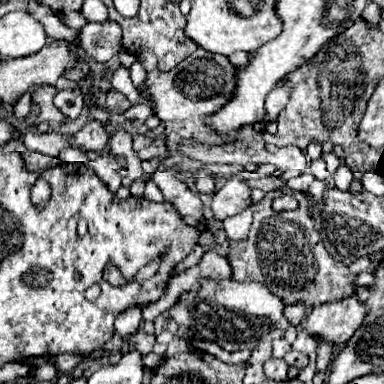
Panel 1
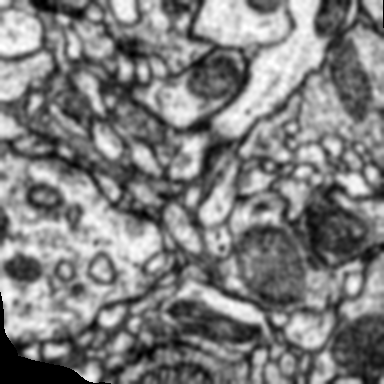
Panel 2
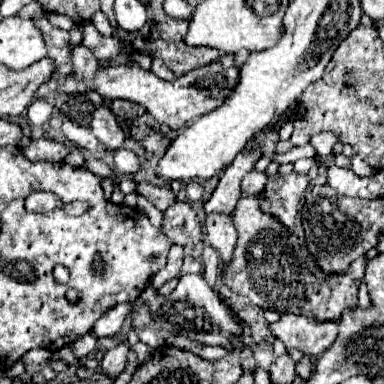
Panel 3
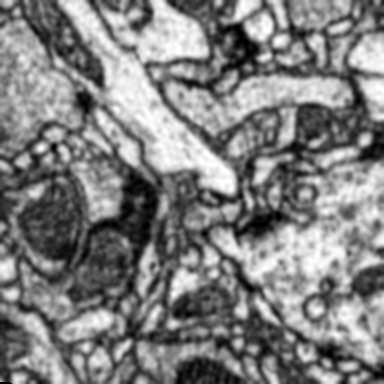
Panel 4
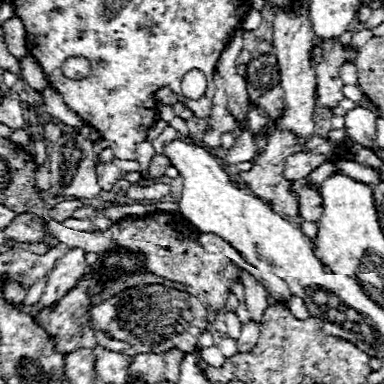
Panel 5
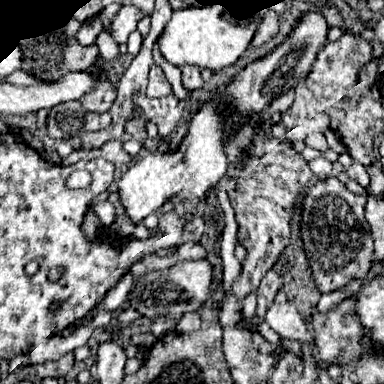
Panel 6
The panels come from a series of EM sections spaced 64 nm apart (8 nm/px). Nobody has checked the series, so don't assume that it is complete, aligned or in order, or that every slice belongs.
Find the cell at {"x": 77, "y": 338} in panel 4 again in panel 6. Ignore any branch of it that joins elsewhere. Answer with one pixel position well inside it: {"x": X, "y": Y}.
{"x": 285, "y": 320}

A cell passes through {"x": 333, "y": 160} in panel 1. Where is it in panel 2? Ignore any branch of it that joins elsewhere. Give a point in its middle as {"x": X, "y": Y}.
{"x": 354, "y": 161}

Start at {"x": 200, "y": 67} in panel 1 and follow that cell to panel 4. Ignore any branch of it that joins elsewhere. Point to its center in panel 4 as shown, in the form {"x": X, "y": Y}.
{"x": 212, "y": 114}

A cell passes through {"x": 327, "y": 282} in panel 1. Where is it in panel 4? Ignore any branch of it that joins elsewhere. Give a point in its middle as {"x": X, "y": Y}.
{"x": 106, "y": 273}

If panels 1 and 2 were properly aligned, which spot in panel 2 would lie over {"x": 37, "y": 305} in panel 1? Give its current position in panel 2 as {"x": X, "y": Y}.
{"x": 19, "y": 297}

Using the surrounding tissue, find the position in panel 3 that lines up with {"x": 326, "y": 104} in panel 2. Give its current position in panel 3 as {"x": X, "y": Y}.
{"x": 324, "y": 103}

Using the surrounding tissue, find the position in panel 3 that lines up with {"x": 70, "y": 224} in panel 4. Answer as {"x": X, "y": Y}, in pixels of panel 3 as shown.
{"x": 307, "y": 233}

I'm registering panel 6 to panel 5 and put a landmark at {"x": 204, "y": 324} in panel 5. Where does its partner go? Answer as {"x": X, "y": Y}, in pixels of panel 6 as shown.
{"x": 333, "y": 182}

